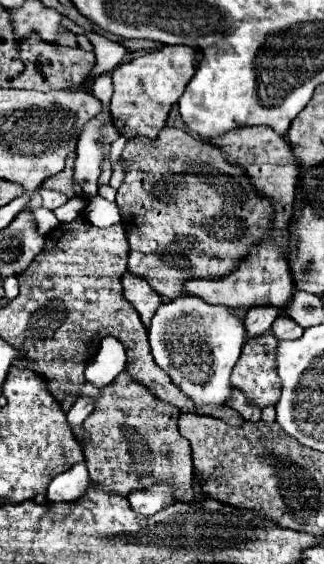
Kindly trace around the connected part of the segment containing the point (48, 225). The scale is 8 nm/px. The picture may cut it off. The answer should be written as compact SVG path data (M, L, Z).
M35 208L33 210L33 220L35 220L37 232L43 234L43 236L59 226L59 220L55 218L53 210L47 210L47 208Z

